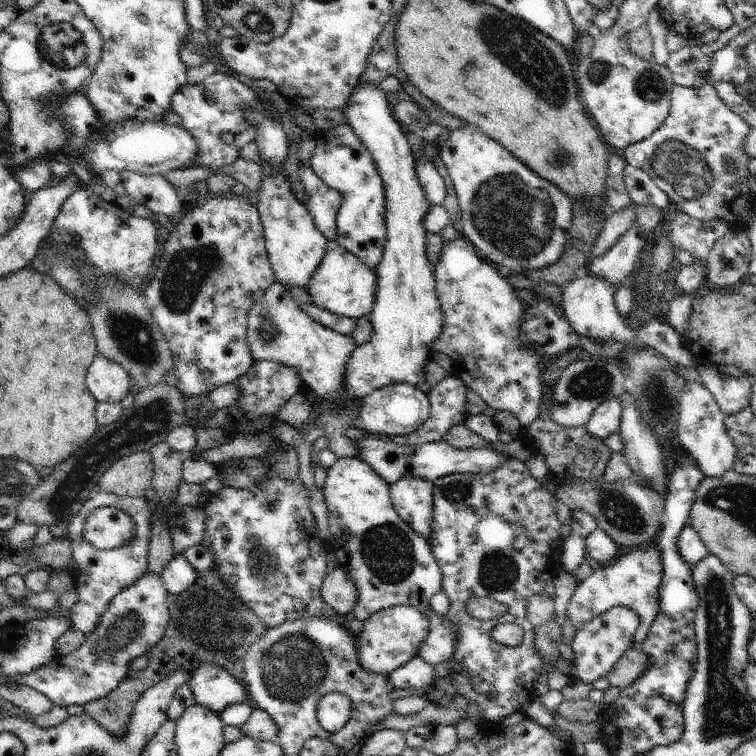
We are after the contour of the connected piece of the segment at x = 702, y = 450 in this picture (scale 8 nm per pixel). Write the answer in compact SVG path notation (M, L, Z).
M687 381L680 395L679 415L677 444L692 454L704 476L722 476L732 466L737 448L727 433L725 425L727 415L718 406L716 399L704 385Z

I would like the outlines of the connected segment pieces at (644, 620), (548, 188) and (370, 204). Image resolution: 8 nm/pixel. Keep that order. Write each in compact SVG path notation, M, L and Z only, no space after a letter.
M656 542L648 546L640 546L632 550L622 550L622 553L610 564L596 566L595 571L577 584L575 594L568 603L566 618L569 618L578 628L604 614L614 607L630 607L638 609L639 628L634 633L635 646L642 646L649 628L659 611L660 585L663 577L663 562L661 552Z
M476 126L453 130L440 147L462 214L459 230L484 259L504 272L542 270L556 264L569 241L574 212L571 198L542 180Z
M348 124L320 133L314 139L316 148L311 156L311 169L326 186L343 194L336 219L335 240L375 272L387 241L387 228L385 188L374 157Z

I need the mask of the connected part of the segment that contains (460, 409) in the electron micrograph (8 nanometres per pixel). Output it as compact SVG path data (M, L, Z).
M454 374L440 381L433 389L426 391L431 404L429 417L426 419L426 422L413 433L391 437L392 442L401 446L420 446L424 443L436 443L436 437L448 433L456 425L464 424L465 420L470 416L468 405L466 405L466 393L469 390L463 383L463 380Z

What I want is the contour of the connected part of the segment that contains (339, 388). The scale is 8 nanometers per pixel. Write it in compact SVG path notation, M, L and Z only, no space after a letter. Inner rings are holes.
M278 282L269 286L247 314L247 343L254 361L274 361L291 367L302 382L298 392L315 394L316 402L338 399L345 394L346 363L357 347L352 335L341 334L313 320L299 309L286 286ZM265 318L272 319L278 334L269 343L260 340L258 327Z

